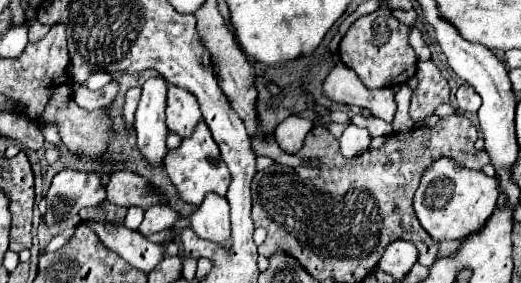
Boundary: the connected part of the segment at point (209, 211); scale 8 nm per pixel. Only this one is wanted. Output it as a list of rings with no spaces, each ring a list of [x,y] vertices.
[[[210,193],[202,201],[202,205],[186,217],[190,229],[202,237],[216,241],[220,245],[228,245],[230,237],[230,205],[224,195]]]

